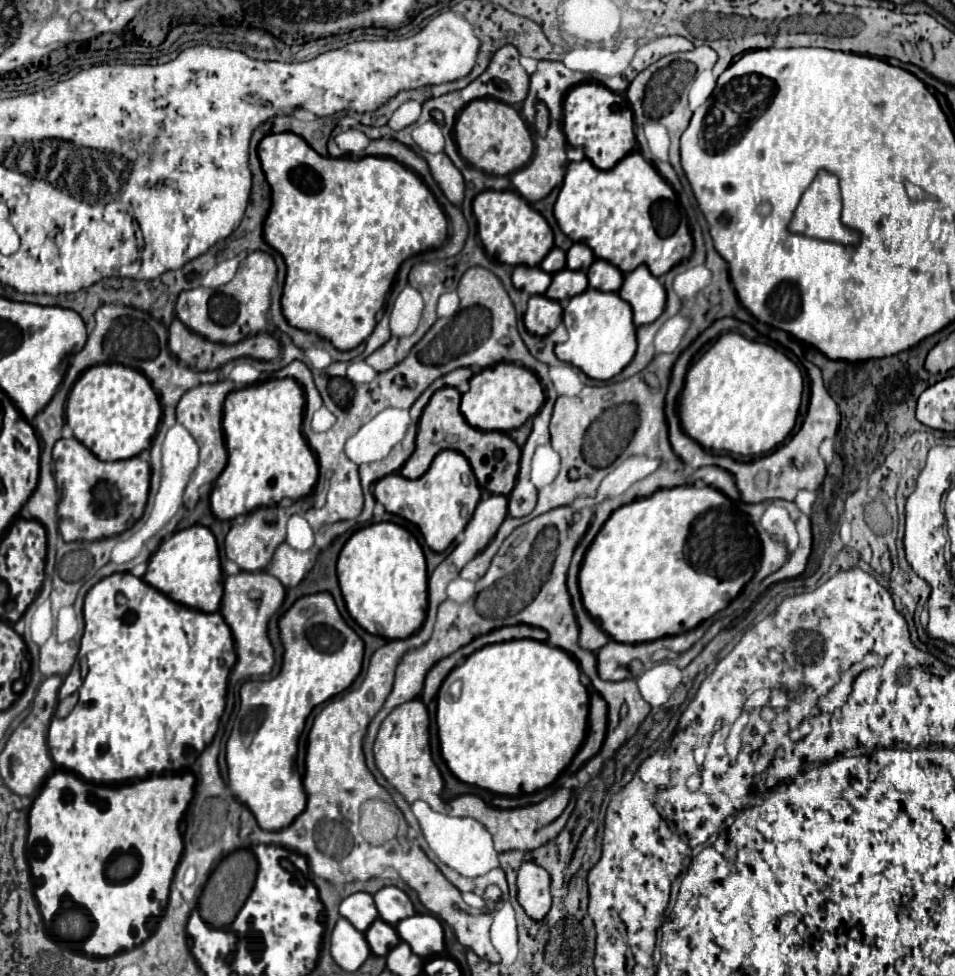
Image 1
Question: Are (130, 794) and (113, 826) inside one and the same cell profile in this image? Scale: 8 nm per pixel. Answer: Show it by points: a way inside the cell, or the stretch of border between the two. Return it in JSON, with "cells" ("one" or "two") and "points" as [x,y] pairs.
{"cells":"one","points":[[119,796]]}

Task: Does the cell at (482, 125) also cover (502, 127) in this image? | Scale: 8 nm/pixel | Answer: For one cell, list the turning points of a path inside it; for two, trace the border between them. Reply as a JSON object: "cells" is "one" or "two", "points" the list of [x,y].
{"cells":"one","points":[[492,128]]}

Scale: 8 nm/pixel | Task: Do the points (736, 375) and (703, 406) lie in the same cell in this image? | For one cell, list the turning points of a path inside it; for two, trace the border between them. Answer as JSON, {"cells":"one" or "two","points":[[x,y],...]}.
{"cells":"one","points":[[721,391]]}

